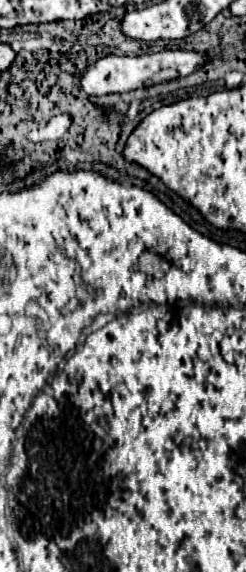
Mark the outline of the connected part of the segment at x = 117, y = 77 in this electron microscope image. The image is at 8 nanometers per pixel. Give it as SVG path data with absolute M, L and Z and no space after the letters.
M160 51L148 55L106 55L100 57L96 63L88 65L80 77L80 91L86 95L110 95L110 93L126 93L140 87L150 87L162 81L172 81L176 77L186 77L196 71L206 61L204 53L196 51Z

